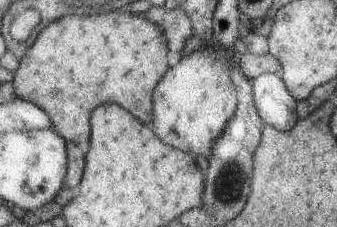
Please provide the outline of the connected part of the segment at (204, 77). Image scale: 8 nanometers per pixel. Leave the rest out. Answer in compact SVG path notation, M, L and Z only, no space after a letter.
M216 45L213 48L199 48L186 56L182 56L176 66L167 68L166 73L154 86L152 94L152 126L154 134L166 146L172 146L184 154L193 157L201 155L206 159L212 152L212 142L220 138L226 122L234 115L236 107L236 94L232 80L230 80L230 62L224 56L222 48Z

